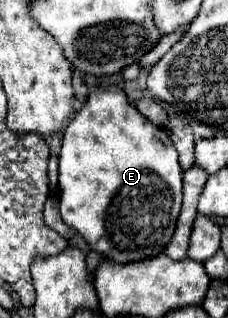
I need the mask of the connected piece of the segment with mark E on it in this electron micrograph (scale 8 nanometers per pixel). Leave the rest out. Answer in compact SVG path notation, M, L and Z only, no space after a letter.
M120 86L90 88L88 100L68 122L58 156L60 216L86 238L90 250L106 254L106 258L120 264L164 252L164 246L174 234L182 206L182 168L168 130L148 122Z

